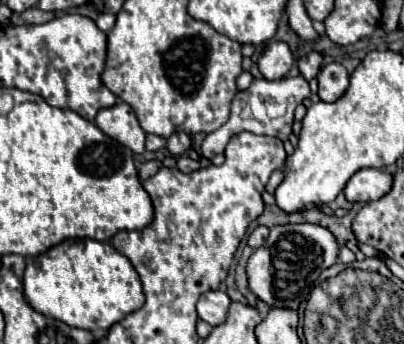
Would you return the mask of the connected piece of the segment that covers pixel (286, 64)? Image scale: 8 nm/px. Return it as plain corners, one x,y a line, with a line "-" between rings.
270,41
258,59
258,67
266,79
282,79
294,65
290,47
284,41

